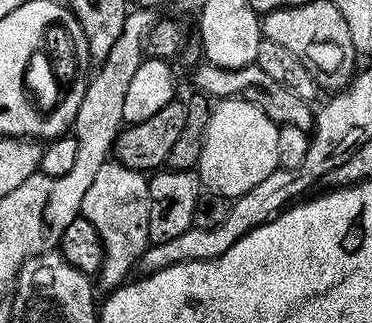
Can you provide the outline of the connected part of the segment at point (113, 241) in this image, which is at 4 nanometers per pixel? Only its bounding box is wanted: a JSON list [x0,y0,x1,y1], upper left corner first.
[81,163,150,291]

